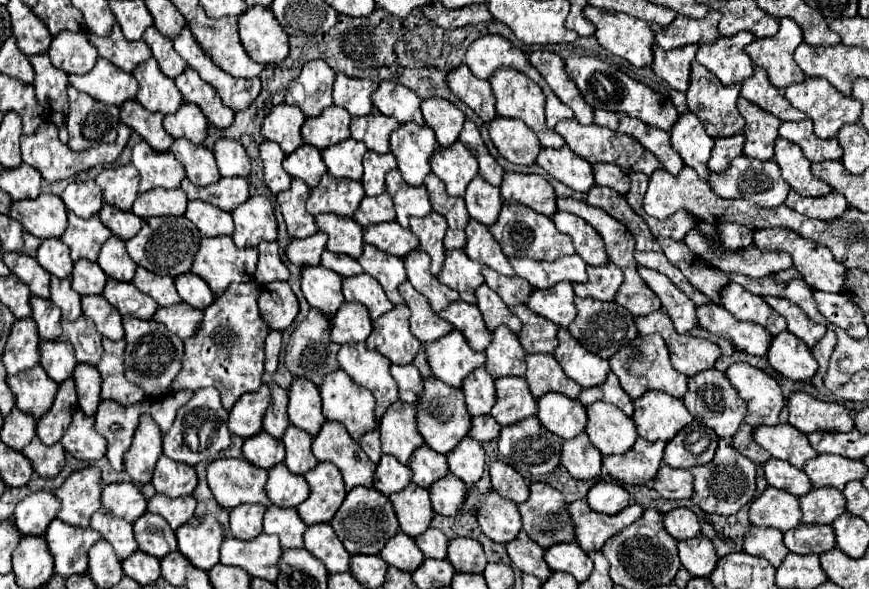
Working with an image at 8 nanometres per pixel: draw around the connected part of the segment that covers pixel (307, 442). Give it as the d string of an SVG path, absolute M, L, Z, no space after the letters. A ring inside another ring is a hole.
M289 424L281 440L287 450L285 464L293 474L305 474L307 470L317 466L317 458L311 452L311 440L313 440L311 434Z

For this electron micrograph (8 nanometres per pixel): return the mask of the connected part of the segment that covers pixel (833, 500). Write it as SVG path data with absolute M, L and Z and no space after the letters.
M813 488L799 498L799 508L803 512L803 524L833 524L845 512L845 498L835 488Z

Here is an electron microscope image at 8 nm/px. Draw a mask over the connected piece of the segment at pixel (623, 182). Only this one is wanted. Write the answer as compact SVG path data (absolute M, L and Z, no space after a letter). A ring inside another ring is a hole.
M593 164L593 176L595 176L595 184L613 188L619 194L627 194L629 176L623 174L619 166L615 166L615 164Z

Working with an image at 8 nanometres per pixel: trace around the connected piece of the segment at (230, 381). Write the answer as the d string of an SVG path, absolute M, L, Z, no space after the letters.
M255 280L247 284L235 284L223 298L217 298L203 314L203 322L191 338L187 338L181 370L175 376L169 394L177 390L201 390L217 388L221 394L221 404L231 410L233 404L245 392L257 392L263 382L263 338L267 334L267 324L259 316L257 308L259 284Z

